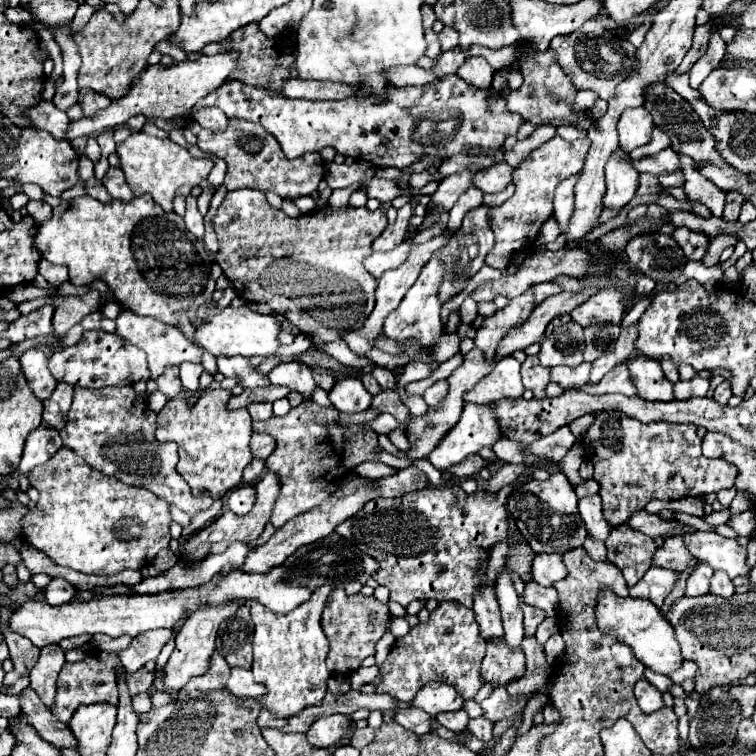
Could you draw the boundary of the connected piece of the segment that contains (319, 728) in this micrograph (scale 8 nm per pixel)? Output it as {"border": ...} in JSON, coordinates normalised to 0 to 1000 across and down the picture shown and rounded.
{"border":[[[439,944],[439,947],[421,950],[410,960],[405,976],[415,989],[439,989],[455,976],[455,971],[460,966],[463,966],[463,950],[450,947],[450,944]]]}

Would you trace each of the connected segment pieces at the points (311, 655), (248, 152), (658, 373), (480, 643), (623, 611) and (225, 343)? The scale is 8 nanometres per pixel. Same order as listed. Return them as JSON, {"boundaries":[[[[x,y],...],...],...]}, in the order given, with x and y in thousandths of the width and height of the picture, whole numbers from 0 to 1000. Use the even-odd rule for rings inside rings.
{"boundaries":[[[[423,775],[410,794],[376,815],[354,810],[347,799],[328,799],[336,820],[336,876],[333,889],[341,905],[352,907],[352,918],[341,923],[317,923],[317,929],[341,929],[365,950],[384,950],[407,934],[426,931],[437,889],[431,884],[434,847],[423,831],[423,810],[439,775]]],[[[302,159],[302,169],[296,175],[267,172],[262,177],[262,196],[294,209],[302,217],[296,235],[299,251],[333,249],[347,254],[365,254],[376,265],[392,265],[397,259],[410,259],[418,254],[423,238],[429,235],[429,214],[421,201],[381,212],[360,177],[325,159]]],[[[841,471],[841,474],[831,474],[828,484],[833,489],[836,508],[841,511],[847,526],[876,529],[876,532],[892,529],[889,508],[881,503],[870,479],[852,471]]],[[[582,796],[582,802],[569,812],[566,823],[550,825],[537,841],[524,847],[503,884],[505,902],[497,907],[497,915],[516,918],[529,929],[545,929],[561,905],[579,899],[598,905],[614,926],[627,923],[638,907],[635,878],[640,862],[643,847],[635,841],[624,804],[603,796]]],[[[807,780],[794,783],[791,799],[788,799],[788,815],[791,815],[791,828],[796,836],[810,839],[820,849],[831,852],[839,862],[839,868],[860,886],[870,892],[889,892],[902,881],[902,862],[899,852],[894,847],[892,831],[884,825],[884,820],[873,812],[873,807],[860,796],[860,794],[847,794],[847,791],[820,791]]],[[[302,405],[294,413],[286,413],[278,426],[272,426],[267,434],[259,437],[257,452],[267,460],[272,460],[283,471],[344,471],[357,474],[365,468],[370,452],[368,452],[370,431],[368,426],[354,418],[328,410],[328,407],[307,407]]]]}

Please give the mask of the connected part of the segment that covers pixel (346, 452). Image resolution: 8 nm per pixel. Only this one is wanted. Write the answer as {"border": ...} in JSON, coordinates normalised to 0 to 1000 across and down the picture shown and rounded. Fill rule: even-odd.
{"border":[[[402,529],[376,553],[360,550],[354,558],[336,561],[336,571],[354,574],[365,582],[365,595],[352,608],[354,622],[365,622],[373,640],[373,651],[357,685],[362,698],[373,698],[389,683],[402,680],[434,661],[434,643],[452,635],[468,616],[487,608],[503,608],[505,593],[500,590],[500,574],[484,563],[452,561],[447,550],[450,548],[444,540],[429,540],[415,529]]]}

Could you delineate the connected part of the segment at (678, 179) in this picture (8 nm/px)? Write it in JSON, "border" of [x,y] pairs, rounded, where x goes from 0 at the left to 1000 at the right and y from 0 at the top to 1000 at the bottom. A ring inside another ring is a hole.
{"border":[[[902,225],[876,228],[876,230],[870,230],[870,241],[876,249],[902,247],[906,242],[905,230],[902,230]]]}

